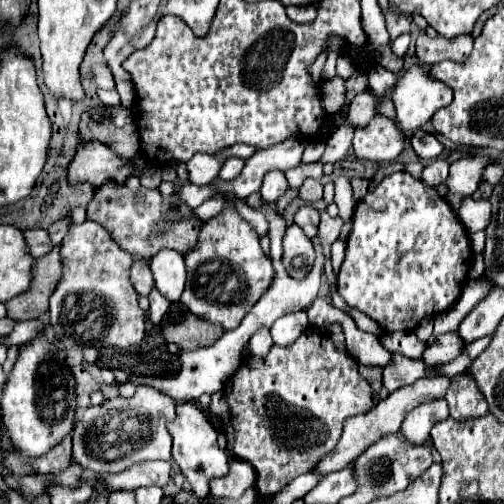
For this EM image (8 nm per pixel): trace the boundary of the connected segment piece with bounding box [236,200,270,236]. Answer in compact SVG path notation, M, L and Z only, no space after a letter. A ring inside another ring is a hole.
M236 200L236 208L242 214L242 218L246 218L260 236L268 236L270 224L268 224L268 220L266 220L266 216L262 212L250 210L250 206L246 206L246 202L242 202L242 200Z

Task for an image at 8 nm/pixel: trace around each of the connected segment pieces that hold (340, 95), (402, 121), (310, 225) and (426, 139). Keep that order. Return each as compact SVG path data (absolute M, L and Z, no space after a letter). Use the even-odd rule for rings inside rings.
M336 76L332 80L324 80L322 96L324 96L324 110L328 112L328 116L336 114L342 108L346 96L346 86L342 84L342 78Z
M414 64L398 78L392 102L396 126L402 132L412 132L430 122L436 110L452 102L452 90L442 86L442 82L434 82L418 64Z
M302 206L294 216L294 224L298 224L308 238L314 238L318 230L318 220L320 220L320 212L312 206Z
M418 130L418 132L412 134L410 144L412 144L414 152L416 152L420 158L424 158L424 160L436 158L436 156L442 152L442 144L440 144L432 134L426 134L426 132L422 132L422 130Z

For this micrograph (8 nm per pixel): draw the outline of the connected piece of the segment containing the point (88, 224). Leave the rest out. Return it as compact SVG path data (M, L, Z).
M86 220L68 230L60 248L62 278L50 296L50 324L66 348L68 362L82 360L82 348L130 348L144 338L144 312L130 284L132 254L122 250L98 222Z

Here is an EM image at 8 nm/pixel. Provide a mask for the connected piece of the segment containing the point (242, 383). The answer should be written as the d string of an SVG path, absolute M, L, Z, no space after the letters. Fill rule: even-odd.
M308 326L288 348L272 346L266 358L256 358L254 354L246 356L224 388L224 396L230 406L230 424L234 428L232 452L254 466L256 490L260 494L274 494L296 476L310 472L310 466L336 446L344 420L350 414L366 414L372 406L372 388L368 380L358 374L356 358L338 350L328 332L316 326Z

